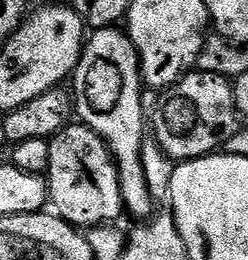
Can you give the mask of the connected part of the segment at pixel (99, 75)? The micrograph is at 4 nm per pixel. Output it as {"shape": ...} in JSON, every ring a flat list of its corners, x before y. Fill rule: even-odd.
{"shape":[[102,27,88,36,81,60,71,76,71,103,76,118,101,136,117,162,125,211,133,214,137,221,145,221,154,214,155,200,141,164,141,150,147,142,147,111,145,115,145,107,141,104,141,58,128,34,117,30,121,29]]}

